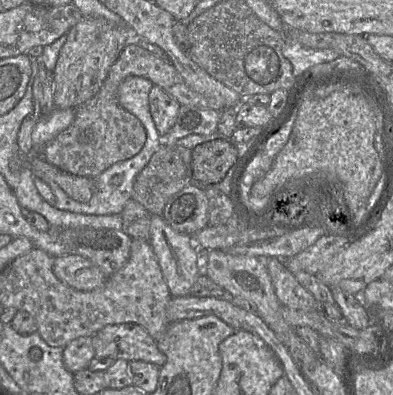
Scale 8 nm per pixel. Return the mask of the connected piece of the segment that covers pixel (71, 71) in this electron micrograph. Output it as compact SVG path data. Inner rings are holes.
M83 17L67 33L52 74L54 106L76 109L97 94L112 64L132 33L125 25L113 25L103 18Z

